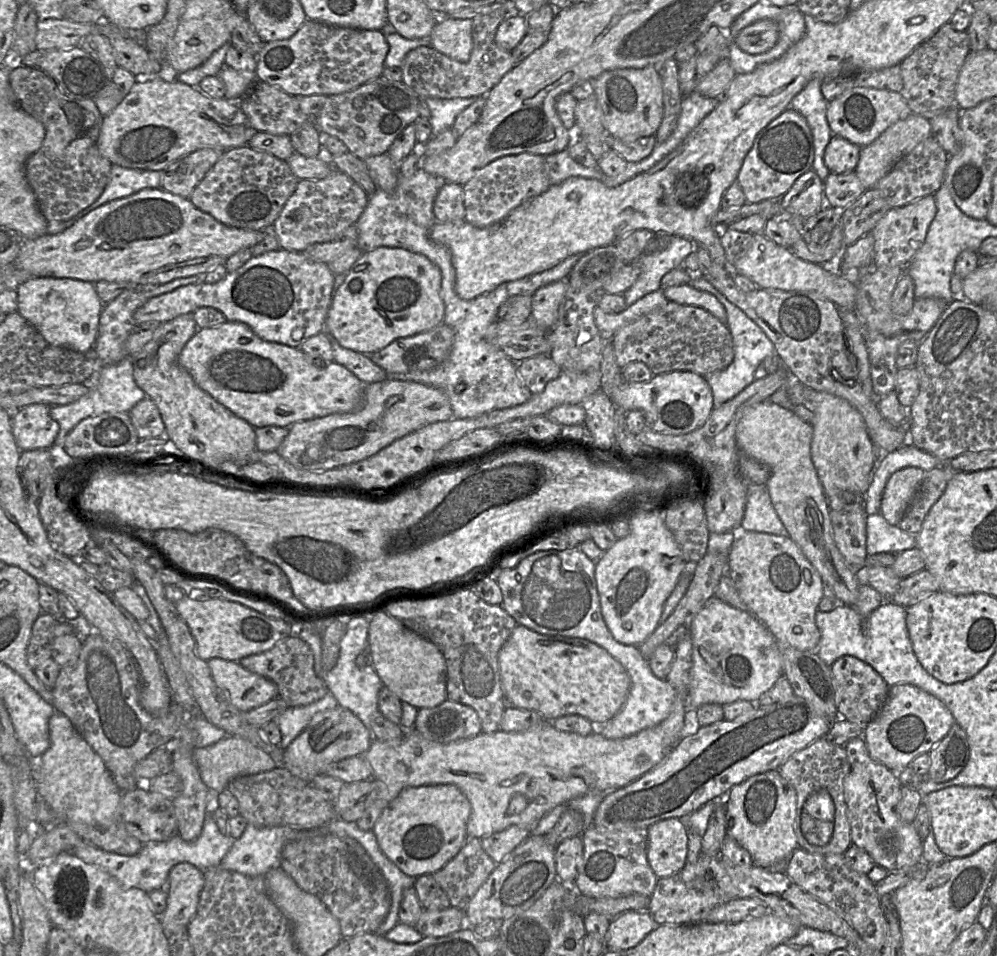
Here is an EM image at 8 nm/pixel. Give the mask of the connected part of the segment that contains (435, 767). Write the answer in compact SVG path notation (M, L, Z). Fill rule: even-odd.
M687 690L675 691L670 712L659 724L618 739L605 738L596 731L585 736L560 731L549 721L540 721L522 732L501 730L493 733L480 732L473 738L450 743L430 741L415 730L407 730L400 744L373 740L363 756L372 769L371 778L376 784L376 800L355 823L361 830L372 830L383 809L406 787L451 784L456 786L471 804L471 813L466 824L467 836L482 839L512 825L532 831L540 819L556 806L590 792L601 793L604 796L607 792L637 780L661 764L681 739L681 730L685 726L685 712Z

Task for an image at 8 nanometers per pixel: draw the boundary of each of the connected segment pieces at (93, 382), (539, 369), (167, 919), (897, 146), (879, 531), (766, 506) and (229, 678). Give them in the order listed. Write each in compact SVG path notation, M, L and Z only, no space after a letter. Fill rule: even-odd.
M126 357L120 362L112 365L101 366L87 383L88 392L77 401L62 405L52 406L50 416L60 426L60 431L54 444L65 443L66 436L82 420L99 416L105 412L127 412L141 400L147 397L147 394L136 384L133 376L133 364L131 357Z
M538 355L519 362L518 373L531 394L539 394L550 381L555 380L560 375L561 369L549 355Z
M181 862L170 869L165 887L166 908L158 915L167 939L177 932L187 931L197 911L203 885L203 872L190 863Z
M912 113L906 119L887 128L870 145L861 148L860 158L854 173L866 190L873 189L900 159L909 154L920 142L931 136L930 121L923 116Z
M880 513L867 518L867 556L878 553L898 554L916 547L917 535L910 535L898 525L889 524Z
M748 483L745 511L740 527L747 531L788 535L773 507L766 485Z
M212 658L207 664L216 686L240 712L247 712L279 696L275 683L245 669L239 662Z

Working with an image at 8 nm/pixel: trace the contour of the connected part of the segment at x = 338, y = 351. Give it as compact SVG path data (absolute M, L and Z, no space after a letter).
M329 338L333 349L333 361L348 369L364 385L387 379L387 373L373 363L369 355L345 349L334 338Z

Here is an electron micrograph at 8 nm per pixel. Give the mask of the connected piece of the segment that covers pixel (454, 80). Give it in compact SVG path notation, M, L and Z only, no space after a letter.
M483 14L472 19L472 50L467 62L459 62L432 48L430 45L422 45L409 51L399 67L402 72L403 86L418 100L425 98L485 98L489 91L514 67L514 61L510 52L501 50L494 43L494 37L498 26L510 19L499 15Z

